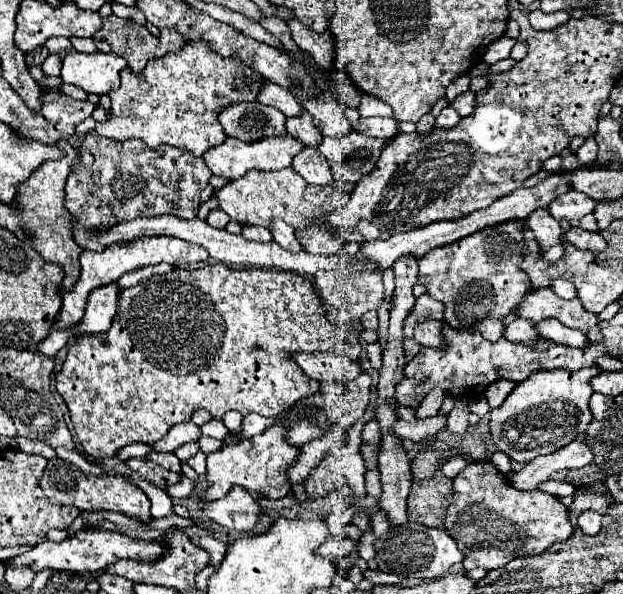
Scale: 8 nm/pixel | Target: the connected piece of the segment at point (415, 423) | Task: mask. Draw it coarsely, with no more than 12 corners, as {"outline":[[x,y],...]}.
{"outline":[[444,416],[424,422],[400,420],[392,430],[400,438],[420,442],[446,426]]}

